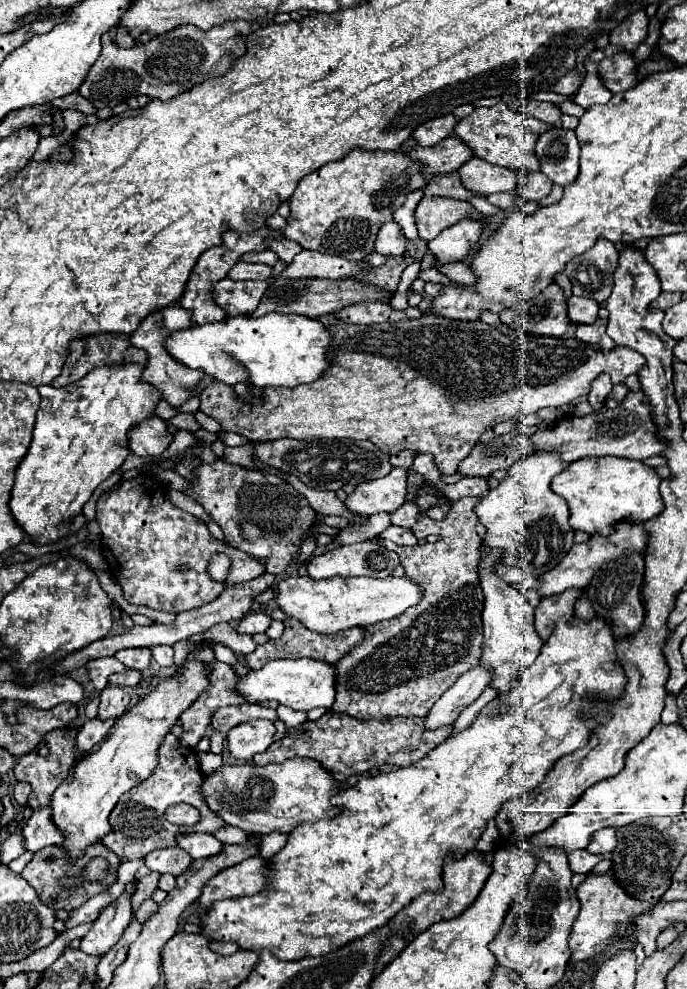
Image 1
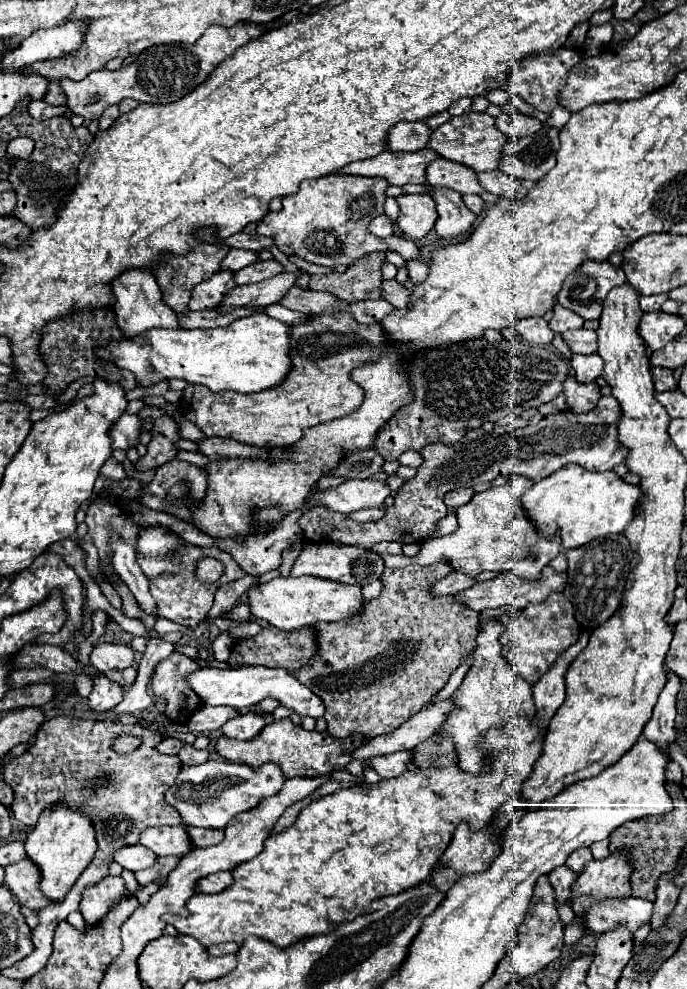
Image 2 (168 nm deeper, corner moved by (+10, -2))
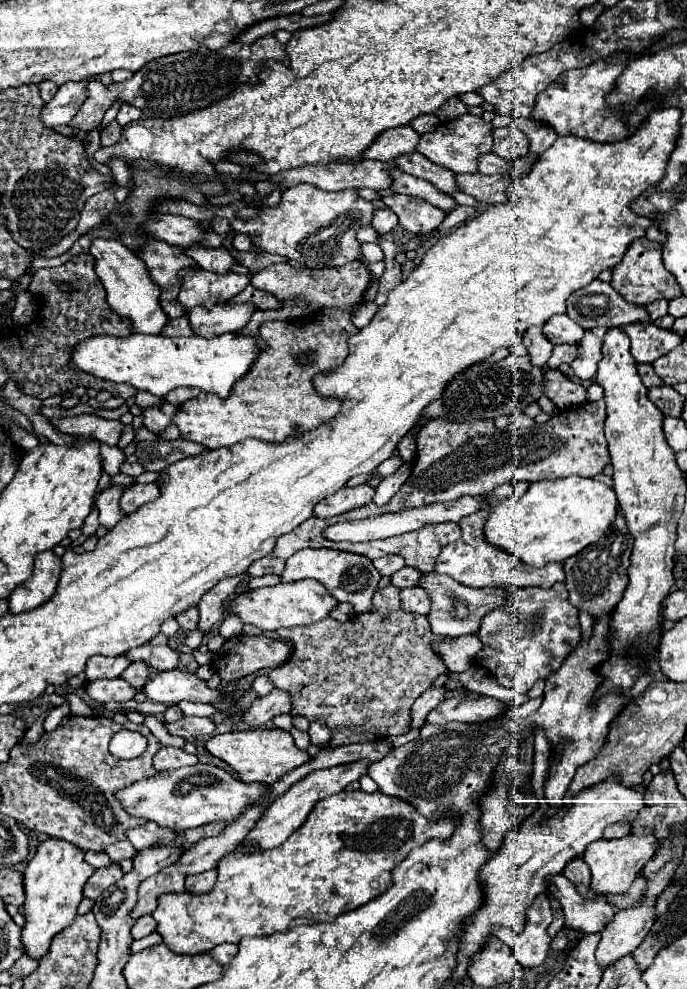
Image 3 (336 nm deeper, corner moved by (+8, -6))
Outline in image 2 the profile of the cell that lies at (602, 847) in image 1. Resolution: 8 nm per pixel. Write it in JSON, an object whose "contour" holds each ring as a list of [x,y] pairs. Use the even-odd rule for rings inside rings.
{"contour":[[[576,849],[576,853],[572,853],[572,855],[568,857],[566,865],[568,865],[574,873],[580,873],[588,861],[592,861],[592,849]]]}

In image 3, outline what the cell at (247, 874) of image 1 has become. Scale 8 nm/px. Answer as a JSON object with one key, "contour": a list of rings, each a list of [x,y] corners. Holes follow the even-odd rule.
{"contour":[[[216,869],[186,877],[186,891],[190,893],[208,893],[216,883]]]}

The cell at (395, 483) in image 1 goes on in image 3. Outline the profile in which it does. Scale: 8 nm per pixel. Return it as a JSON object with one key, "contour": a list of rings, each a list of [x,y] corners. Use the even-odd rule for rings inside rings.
{"contour":[[[370,485],[342,487],[342,489],[336,491],[332,497],[322,499],[322,501],[316,505],[314,515],[320,517],[320,519],[334,517],[334,515],[346,513],[346,511],[350,511],[350,509],[356,509],[356,507],[362,507],[362,505],[372,503],[372,497],[374,497],[374,489],[372,489]]]}

